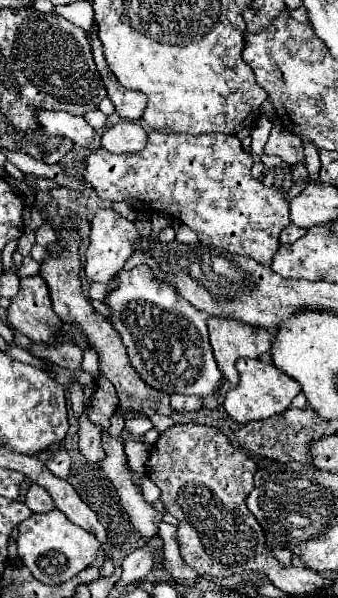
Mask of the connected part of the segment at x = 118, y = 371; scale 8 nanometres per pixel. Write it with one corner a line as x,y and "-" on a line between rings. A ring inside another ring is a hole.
63,229
59,233
59,241
55,247
47,249
49,253
55,253
55,249
63,249
63,257
55,259
55,257
49,257
41,263
41,277
45,279
49,291
51,291
51,299
53,299
53,311
59,315
59,319
63,319
65,323
77,327
79,325
79,331
83,333
83,337
87,339
89,347
97,351
99,355
99,371
101,375
105,375
117,395
119,395
119,407
121,411
117,411
113,417
111,417
111,423
109,423
109,429
107,433
113,436
121,436
123,439
127,439
130,433
125,427
125,411
137,411
137,413
143,413
147,417
155,415
157,411
163,413
163,415
173,415
173,411
169,409
169,397
163,395
163,393
157,393
155,389
151,389
147,383
141,381
141,377
135,373
135,369
131,369
131,363
127,361
127,349
123,347
121,343
121,337
119,333
111,327
111,323
95,311
95,307
89,303
89,299
83,295
83,289
81,289
81,279
79,279
79,273
81,273
81,263
79,263
79,233
77,229

